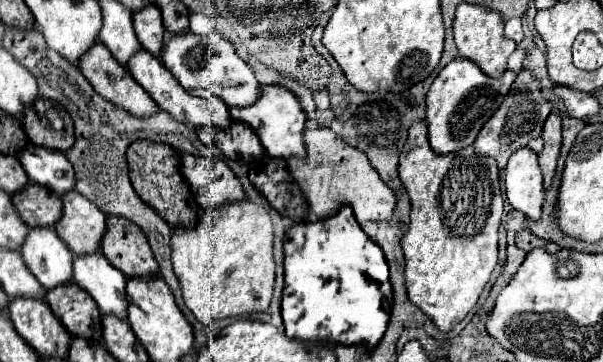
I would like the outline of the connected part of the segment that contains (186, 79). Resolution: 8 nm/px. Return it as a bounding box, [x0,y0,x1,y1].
[161,33,261,107]

